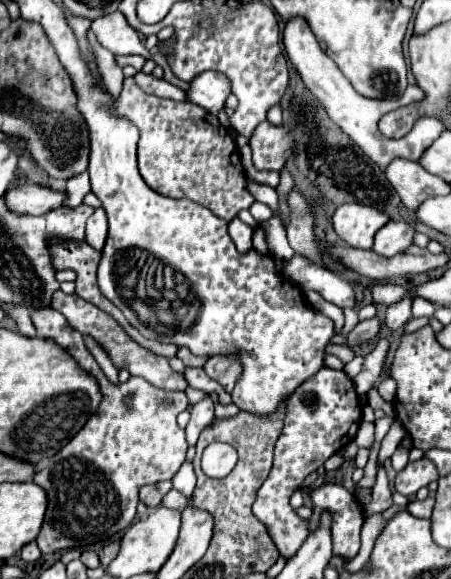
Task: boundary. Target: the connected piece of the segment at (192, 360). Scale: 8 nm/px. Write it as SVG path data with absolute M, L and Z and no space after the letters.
M179 347L177 357L179 357L187 367L203 367L203 365L205 365L205 359L207 359L207 357L197 357L197 355L193 355L187 347Z

